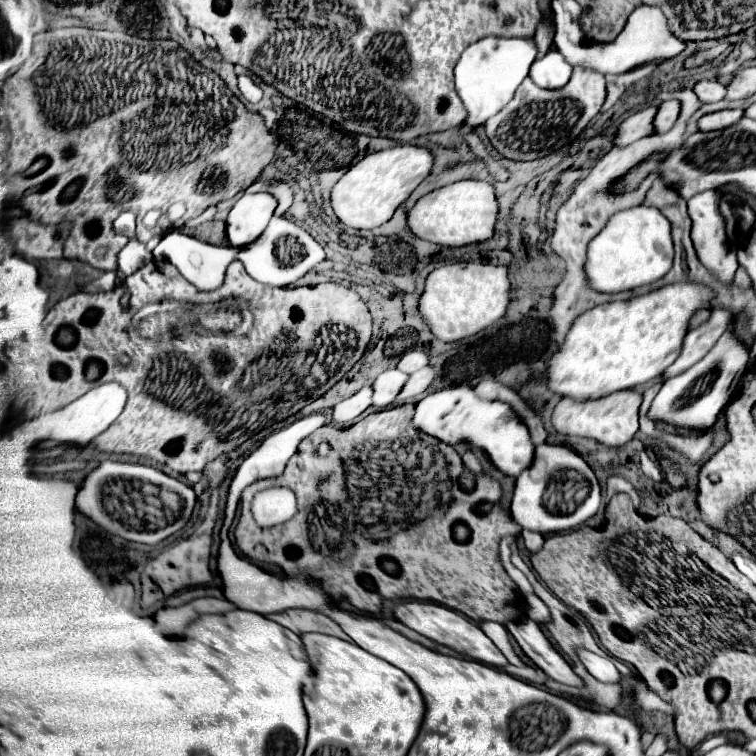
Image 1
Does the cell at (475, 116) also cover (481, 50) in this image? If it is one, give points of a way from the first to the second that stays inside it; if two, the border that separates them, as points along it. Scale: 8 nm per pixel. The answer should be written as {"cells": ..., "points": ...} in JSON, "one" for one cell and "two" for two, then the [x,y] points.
{"cells":"one","points":[[473,86]]}

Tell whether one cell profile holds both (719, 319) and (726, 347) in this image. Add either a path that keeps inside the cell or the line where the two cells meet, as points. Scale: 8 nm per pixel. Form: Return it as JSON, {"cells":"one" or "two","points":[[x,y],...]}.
{"cells":"two","points":[[664,381],[681,375],[692,365],[698,363],[700,359],[703,359],[704,355],[723,335],[729,322],[733,321]]}

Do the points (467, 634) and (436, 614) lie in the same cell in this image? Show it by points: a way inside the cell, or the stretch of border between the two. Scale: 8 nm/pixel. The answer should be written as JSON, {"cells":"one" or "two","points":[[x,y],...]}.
{"cells":"one","points":[[450,629]]}

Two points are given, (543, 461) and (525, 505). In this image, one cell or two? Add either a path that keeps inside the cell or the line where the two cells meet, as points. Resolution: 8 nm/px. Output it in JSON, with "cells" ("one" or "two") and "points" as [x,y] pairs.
{"cells":"one","points":[[541,484]]}

